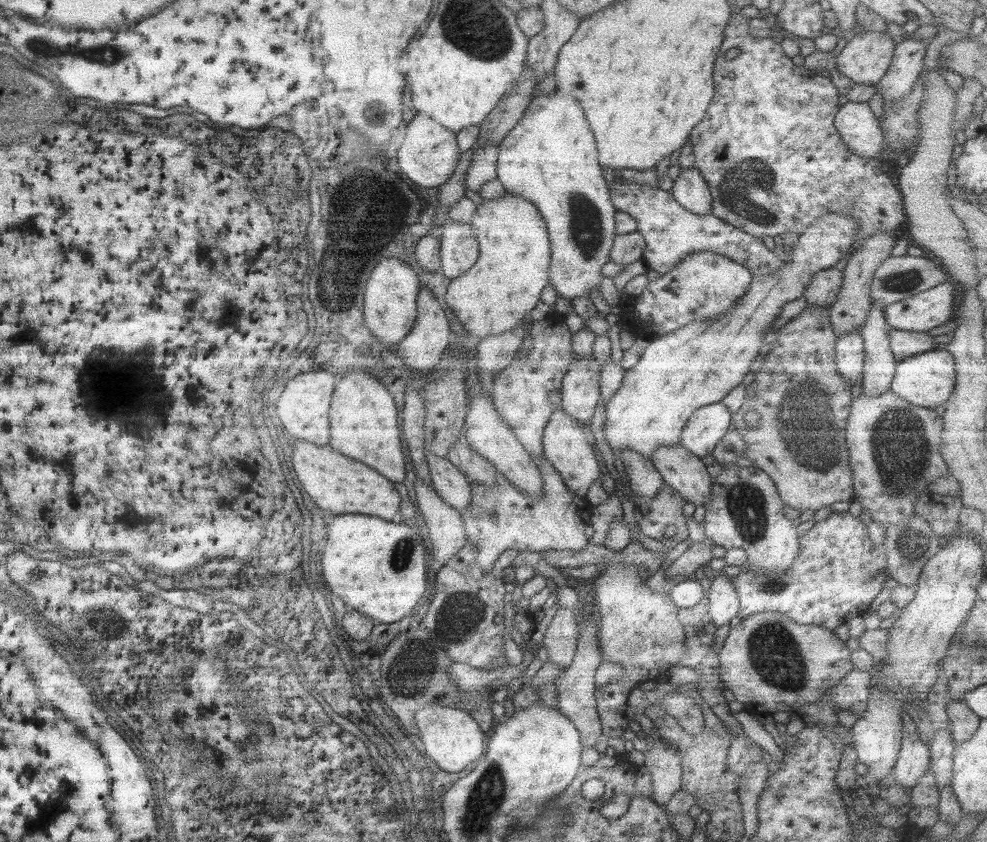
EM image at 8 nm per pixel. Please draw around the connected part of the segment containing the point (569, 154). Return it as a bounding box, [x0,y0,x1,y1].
[496,90,617,300]

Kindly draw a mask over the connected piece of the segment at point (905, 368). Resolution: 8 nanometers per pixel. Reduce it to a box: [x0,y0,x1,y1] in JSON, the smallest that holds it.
[888,347,954,409]

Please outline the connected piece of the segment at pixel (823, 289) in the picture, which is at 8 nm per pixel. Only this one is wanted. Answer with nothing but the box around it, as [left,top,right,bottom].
[802,266,842,307]

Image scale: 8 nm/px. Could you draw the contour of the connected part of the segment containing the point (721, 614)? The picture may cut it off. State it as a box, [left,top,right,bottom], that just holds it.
[707,571,738,628]

